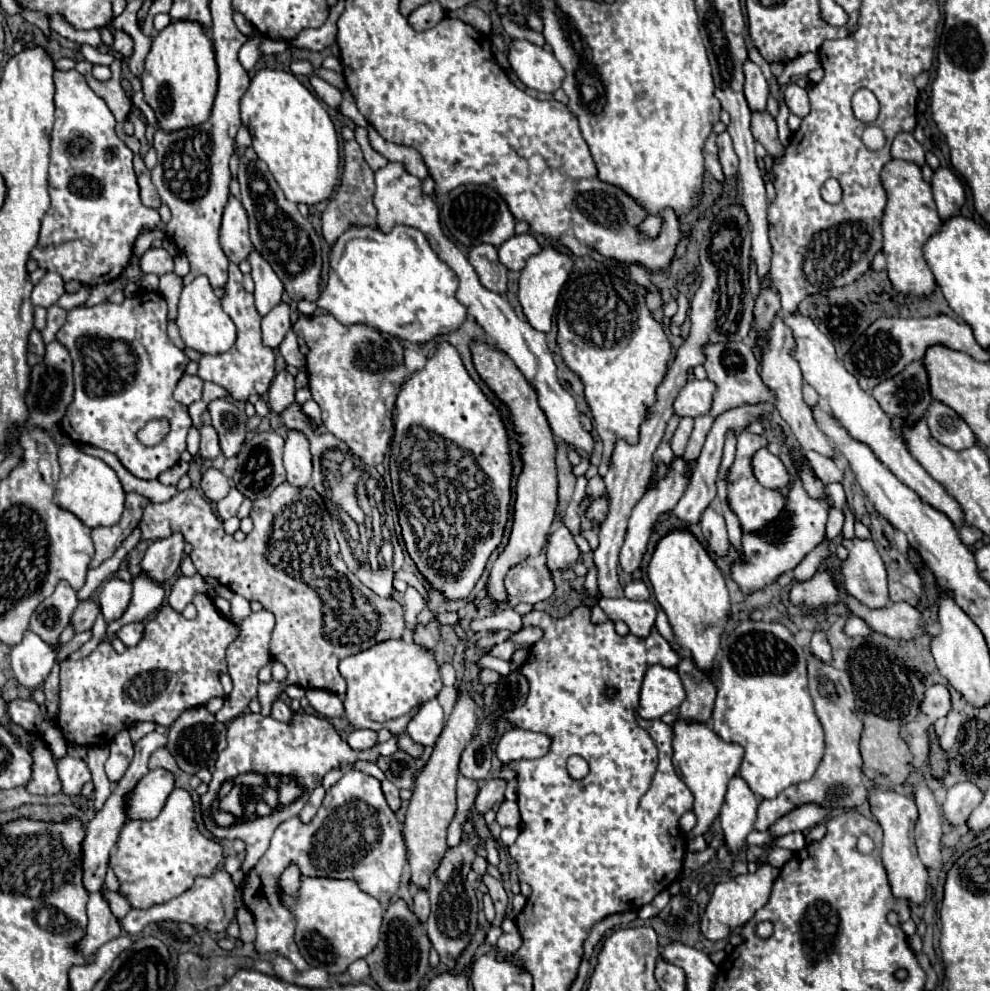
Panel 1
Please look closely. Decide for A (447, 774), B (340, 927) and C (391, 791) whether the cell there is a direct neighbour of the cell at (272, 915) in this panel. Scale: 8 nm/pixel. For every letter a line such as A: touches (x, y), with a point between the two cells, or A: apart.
A: touches (405, 845)
B: touches (350, 880)
C: touches (385, 798)

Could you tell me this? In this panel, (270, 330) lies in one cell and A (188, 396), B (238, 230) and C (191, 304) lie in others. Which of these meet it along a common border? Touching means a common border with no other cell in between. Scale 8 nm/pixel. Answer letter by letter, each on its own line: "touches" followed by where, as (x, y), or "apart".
A: apart
B: apart
C: apart

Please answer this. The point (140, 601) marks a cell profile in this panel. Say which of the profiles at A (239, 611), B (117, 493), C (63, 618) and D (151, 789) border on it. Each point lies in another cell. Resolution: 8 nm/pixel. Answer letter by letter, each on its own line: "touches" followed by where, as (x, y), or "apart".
A: apart
B: apart
C: apart
D: apart

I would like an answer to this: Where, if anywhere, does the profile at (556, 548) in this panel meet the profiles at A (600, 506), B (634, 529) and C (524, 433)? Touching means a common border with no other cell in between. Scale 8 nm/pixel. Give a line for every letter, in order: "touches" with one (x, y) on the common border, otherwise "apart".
A: apart
B: apart
C: touches (547, 536)

